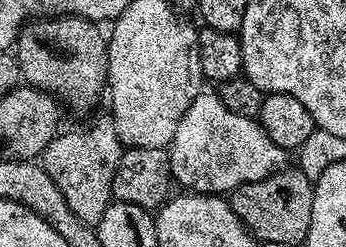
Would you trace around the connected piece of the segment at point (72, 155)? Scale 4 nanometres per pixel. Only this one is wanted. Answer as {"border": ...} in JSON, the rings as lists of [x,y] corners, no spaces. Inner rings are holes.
{"border":[[[103,115],[92,123],[91,129],[71,129],[60,132],[45,147],[41,155],[44,171],[57,183],[57,191],[65,195],[65,203],[73,207],[73,215],[87,225],[98,226],[101,215],[112,203],[111,188],[117,163],[125,151],[115,130],[115,122],[110,116]]]}

